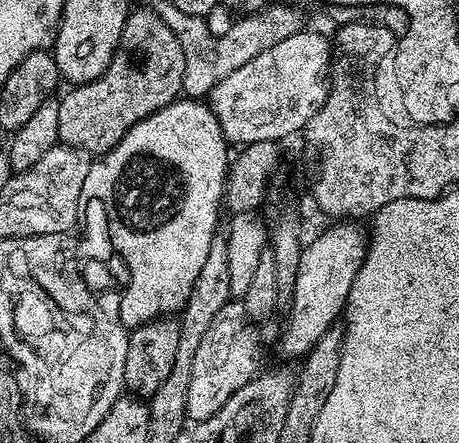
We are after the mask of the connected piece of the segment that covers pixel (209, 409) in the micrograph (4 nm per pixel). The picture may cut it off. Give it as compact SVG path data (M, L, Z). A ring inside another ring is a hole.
M231 300L220 308L218 318L201 337L197 346L196 358L192 363L192 376L188 383L187 419L191 423L208 420L208 416L216 416L228 400L249 381L260 373L258 361L262 358L262 350L258 347L258 334L255 323L244 312L241 301Z

